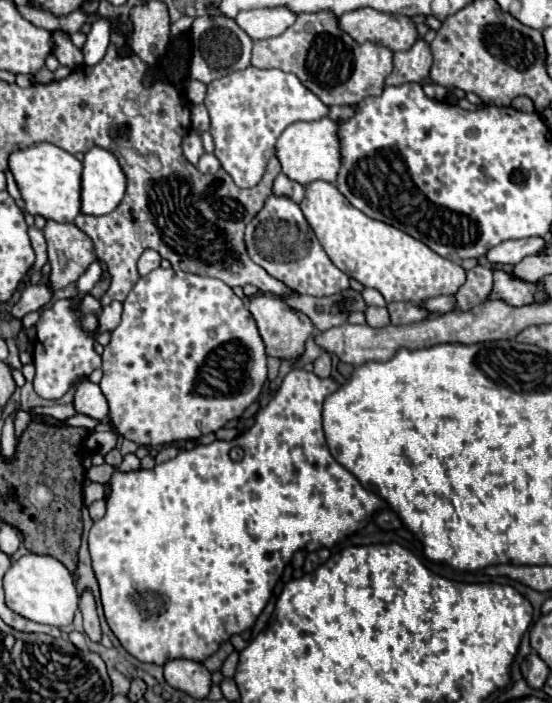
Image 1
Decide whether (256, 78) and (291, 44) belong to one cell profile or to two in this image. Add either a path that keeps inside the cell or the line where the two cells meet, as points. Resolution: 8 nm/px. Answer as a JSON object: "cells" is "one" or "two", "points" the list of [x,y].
{"cells":"two","points":[[251,64],[260,69],[278,68],[282,71],[293,73],[300,79],[306,89],[316,94],[316,97]]}

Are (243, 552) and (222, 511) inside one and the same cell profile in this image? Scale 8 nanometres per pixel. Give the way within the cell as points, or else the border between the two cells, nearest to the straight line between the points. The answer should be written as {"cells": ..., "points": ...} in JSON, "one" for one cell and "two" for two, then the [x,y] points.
{"cells":"one","points":[[243,549]]}

